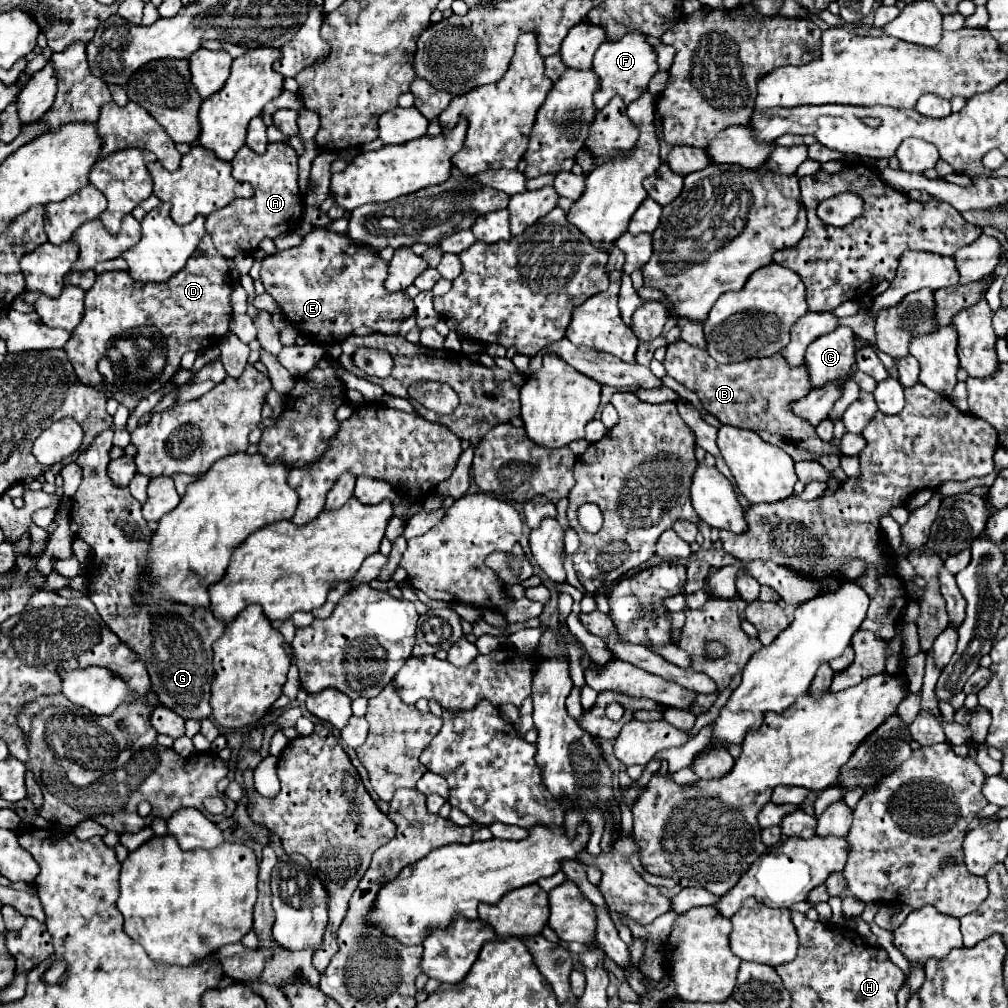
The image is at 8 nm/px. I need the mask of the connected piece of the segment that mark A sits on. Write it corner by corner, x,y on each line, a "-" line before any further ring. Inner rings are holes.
269,143
263,155
257,155
247,145
243,145
233,165
233,177
237,181
247,181
253,185
255,195
245,201
233,201
217,213
211,213
205,221
205,229
211,235
215,249
225,257
233,259
237,253
255,253
263,239
275,239
283,233
297,229
303,217
301,193
297,185
297,153
285,143

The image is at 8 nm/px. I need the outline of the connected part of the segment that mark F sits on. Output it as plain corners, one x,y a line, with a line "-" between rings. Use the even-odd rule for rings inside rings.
631,31
619,41
605,41
597,49
595,59
593,59
593,71
599,75
599,81
601,81
599,91
595,91
595,95
593,95
595,107
601,109
615,95
619,95
627,105
633,99
637,99
647,89
649,79
657,73
657,61
655,59
657,57
653,53
653,47
645,41
645,37
639,31

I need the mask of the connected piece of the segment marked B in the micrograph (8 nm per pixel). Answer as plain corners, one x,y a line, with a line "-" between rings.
679,339
667,345
667,355
663,359
663,367
667,375
679,381
689,391
697,391
697,397
703,409
715,415
721,423
739,425
751,431
769,431
781,439
787,439
795,449
807,451
813,455
831,453
831,443
825,443
817,437
815,427
807,425
805,419
799,419
791,411
791,403
803,399
811,391
811,383
807,379
807,365
791,367
783,355
771,355
763,359
745,359
741,363
715,363
705,349
689,345

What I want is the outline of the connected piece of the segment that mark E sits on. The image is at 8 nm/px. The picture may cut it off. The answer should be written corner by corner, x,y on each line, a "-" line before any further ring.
313,229
301,245
269,255
261,267
265,291
279,303
285,319
307,335
309,341
329,345
343,341
359,327
369,327
385,335
397,335
401,323
415,311
413,299
403,291
391,293
383,287
389,263
371,247
351,243
347,235

